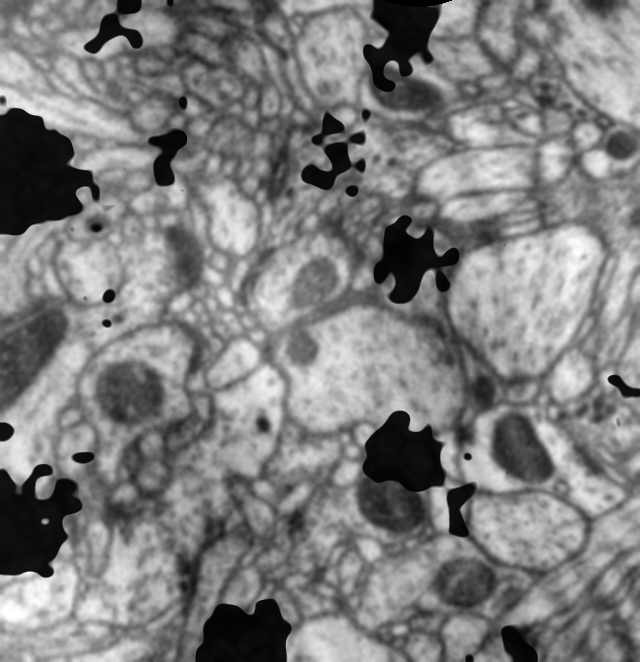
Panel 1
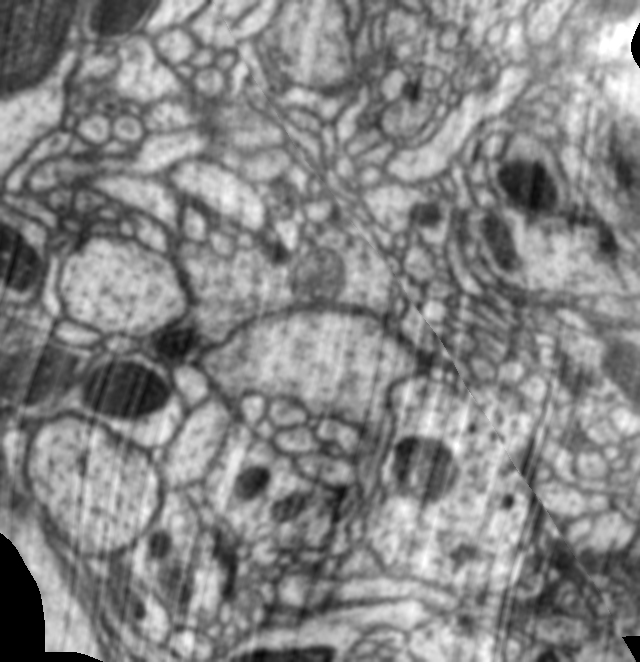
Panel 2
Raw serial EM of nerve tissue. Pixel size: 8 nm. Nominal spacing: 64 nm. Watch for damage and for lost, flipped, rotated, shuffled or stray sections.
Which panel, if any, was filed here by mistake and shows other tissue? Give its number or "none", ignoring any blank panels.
none

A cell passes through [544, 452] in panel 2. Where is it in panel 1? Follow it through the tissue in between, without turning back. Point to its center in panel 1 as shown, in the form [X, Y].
[135, 383]

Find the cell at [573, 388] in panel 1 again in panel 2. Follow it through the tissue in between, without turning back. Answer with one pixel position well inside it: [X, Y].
[76, 335]

